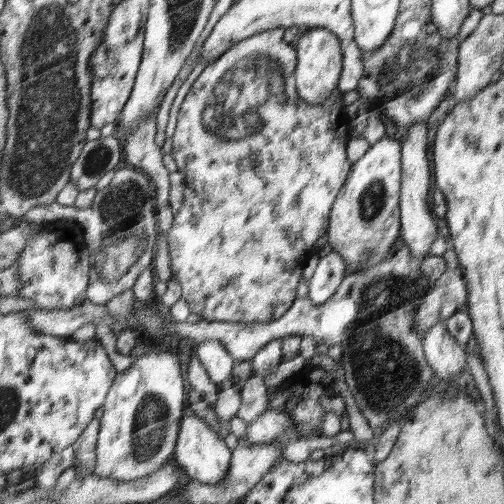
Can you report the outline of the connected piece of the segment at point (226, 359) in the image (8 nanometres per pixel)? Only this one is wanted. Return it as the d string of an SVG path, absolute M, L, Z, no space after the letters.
M207 340L197 343L198 362L204 365L212 383L222 384L231 374L234 360L219 340Z

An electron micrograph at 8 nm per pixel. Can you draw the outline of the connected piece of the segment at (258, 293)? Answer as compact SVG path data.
M273 28L255 35L250 40L240 41L211 64L208 64L188 90L187 96L180 106L176 132L172 137L172 158L176 161L177 172L186 177L183 191L183 202L178 212L172 216L172 226L168 232L170 247L170 266L172 277L180 285L181 297L188 303L192 314L200 314L204 321L226 321L231 323L262 323L280 319L296 300L296 288L302 274L302 268L292 264L302 264L312 255L312 248L318 238L328 228L328 212L332 208L334 198L351 175L351 164L347 160L348 116L343 102L343 92L338 88L332 92L327 102L308 104L300 98L295 85L295 66L297 49L291 43L283 41L284 28Z

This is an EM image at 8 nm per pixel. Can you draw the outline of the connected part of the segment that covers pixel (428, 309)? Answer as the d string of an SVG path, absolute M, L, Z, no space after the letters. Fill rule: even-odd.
M461 266L446 269L429 287L423 303L417 307L413 329L417 335L432 328L439 320L454 315L459 304L465 303L467 288Z

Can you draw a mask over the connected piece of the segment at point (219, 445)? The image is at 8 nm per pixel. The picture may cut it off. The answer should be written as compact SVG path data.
M192 411L184 412L175 458L190 478L203 482L205 485L223 486L230 476L228 472L230 472L231 455L232 452L224 439L221 440L217 431L211 430L204 419L194 416Z

